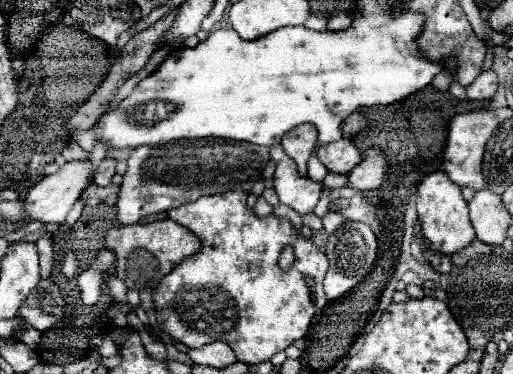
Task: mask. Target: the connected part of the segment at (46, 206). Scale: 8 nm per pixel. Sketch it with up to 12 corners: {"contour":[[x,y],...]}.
{"contour":[[66,162],[24,198],[26,216],[64,222],[92,164]]}

